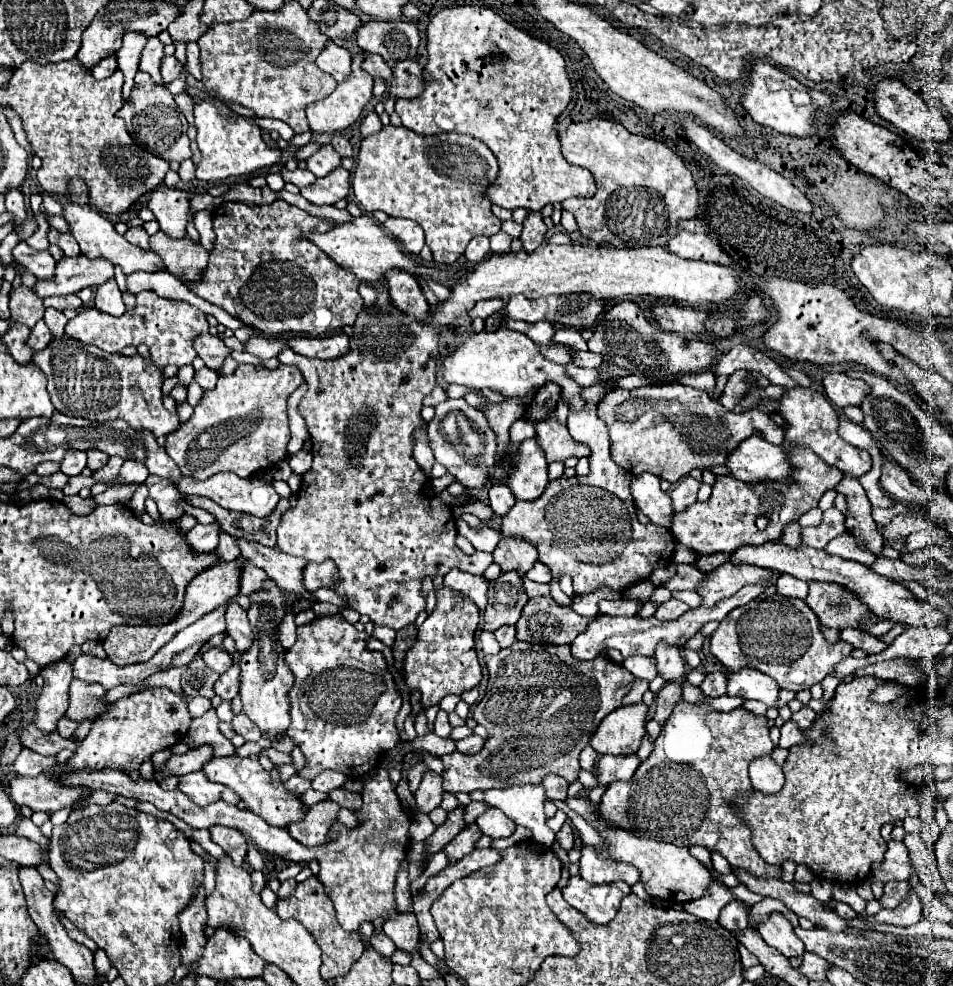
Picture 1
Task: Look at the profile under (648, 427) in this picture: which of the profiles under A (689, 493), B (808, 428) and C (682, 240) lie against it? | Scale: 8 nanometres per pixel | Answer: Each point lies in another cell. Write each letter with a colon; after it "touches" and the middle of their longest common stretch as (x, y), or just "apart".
A: touches (681, 477)
B: touches (783, 435)
C: apart

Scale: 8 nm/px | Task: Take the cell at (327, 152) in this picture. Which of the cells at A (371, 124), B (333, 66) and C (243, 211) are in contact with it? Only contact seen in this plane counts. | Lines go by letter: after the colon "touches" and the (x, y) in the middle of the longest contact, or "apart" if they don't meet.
A: apart
B: apart
C: apart

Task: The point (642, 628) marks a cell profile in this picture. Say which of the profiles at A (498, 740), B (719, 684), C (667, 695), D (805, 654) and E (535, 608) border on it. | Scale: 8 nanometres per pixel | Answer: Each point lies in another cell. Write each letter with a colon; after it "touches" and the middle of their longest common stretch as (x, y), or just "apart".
A: touches (581, 659)
B: apart
C: apart
D: touches (736, 607)
E: touches (581, 631)

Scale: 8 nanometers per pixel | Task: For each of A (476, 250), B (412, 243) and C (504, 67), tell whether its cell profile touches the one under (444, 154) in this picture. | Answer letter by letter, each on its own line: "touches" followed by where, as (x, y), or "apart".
A: touches (472, 238)
B: touches (414, 221)
C: touches (472, 137)

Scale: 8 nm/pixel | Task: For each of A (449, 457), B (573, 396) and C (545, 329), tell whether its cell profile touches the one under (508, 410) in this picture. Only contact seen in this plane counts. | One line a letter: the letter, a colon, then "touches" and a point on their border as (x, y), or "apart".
A: touches (492, 431)
B: touches (515, 398)
C: apart

